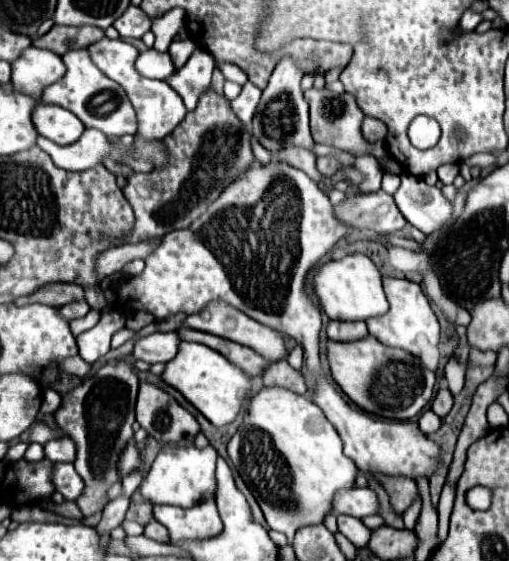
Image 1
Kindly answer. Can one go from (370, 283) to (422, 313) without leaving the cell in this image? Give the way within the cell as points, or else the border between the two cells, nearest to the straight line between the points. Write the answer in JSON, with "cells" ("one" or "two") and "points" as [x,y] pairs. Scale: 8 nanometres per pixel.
{"cells":"two","points":[[366,322],[373,317],[380,317],[389,312],[390,305],[384,292],[383,277]]}

